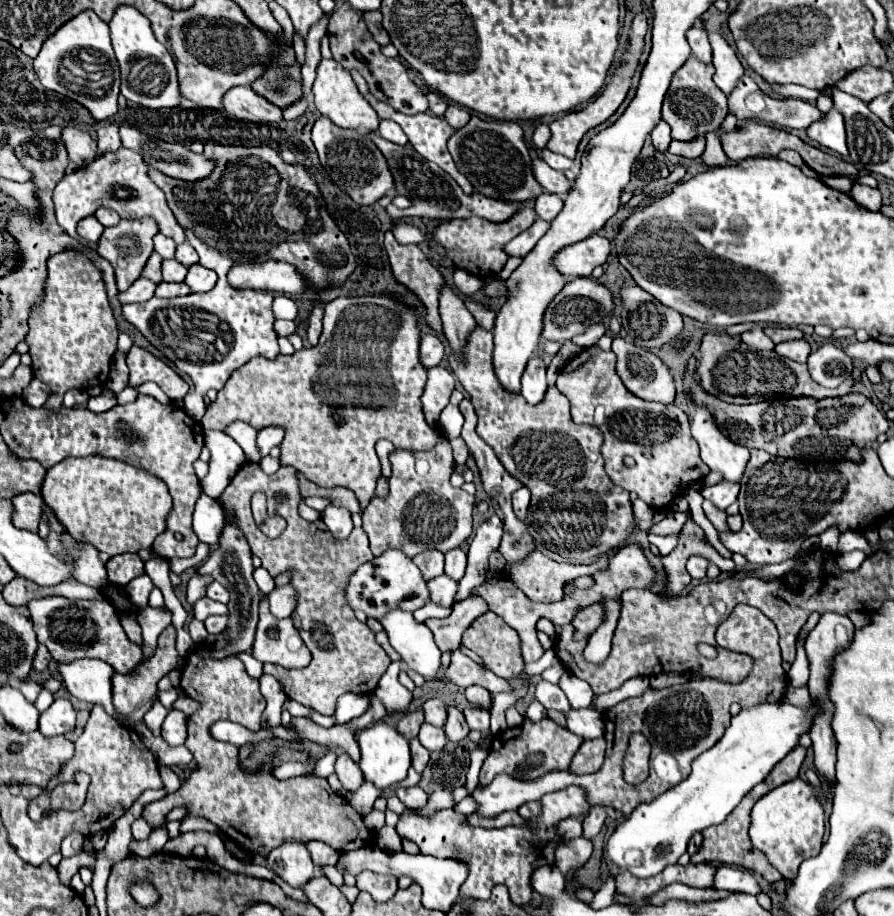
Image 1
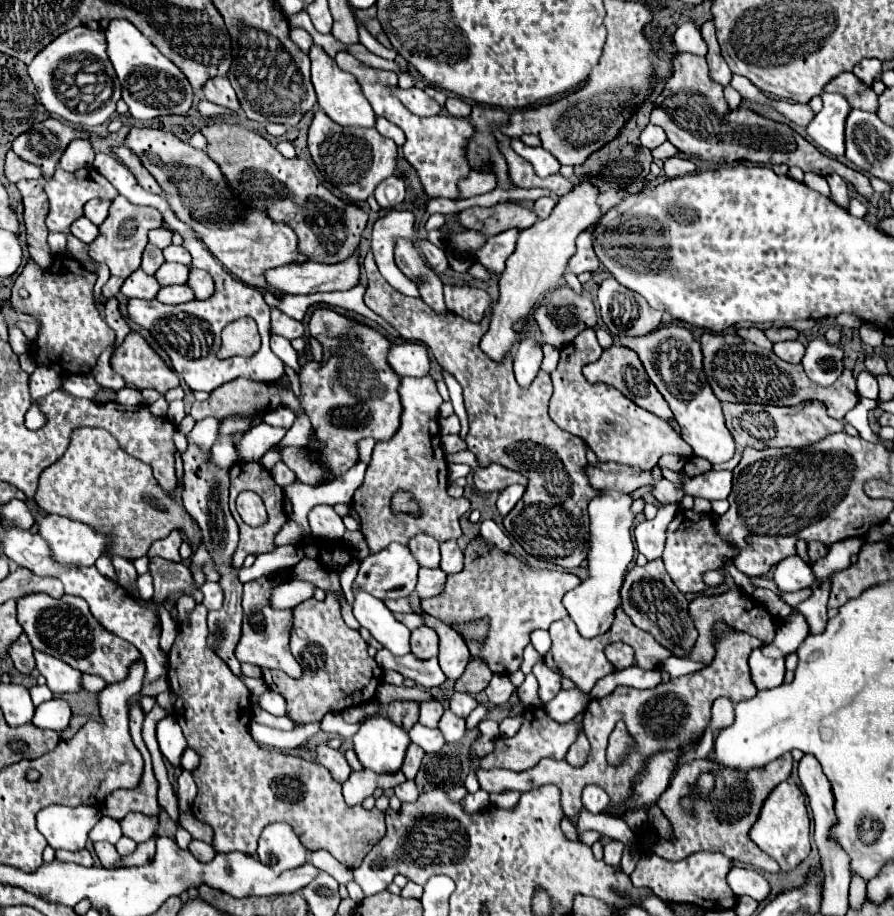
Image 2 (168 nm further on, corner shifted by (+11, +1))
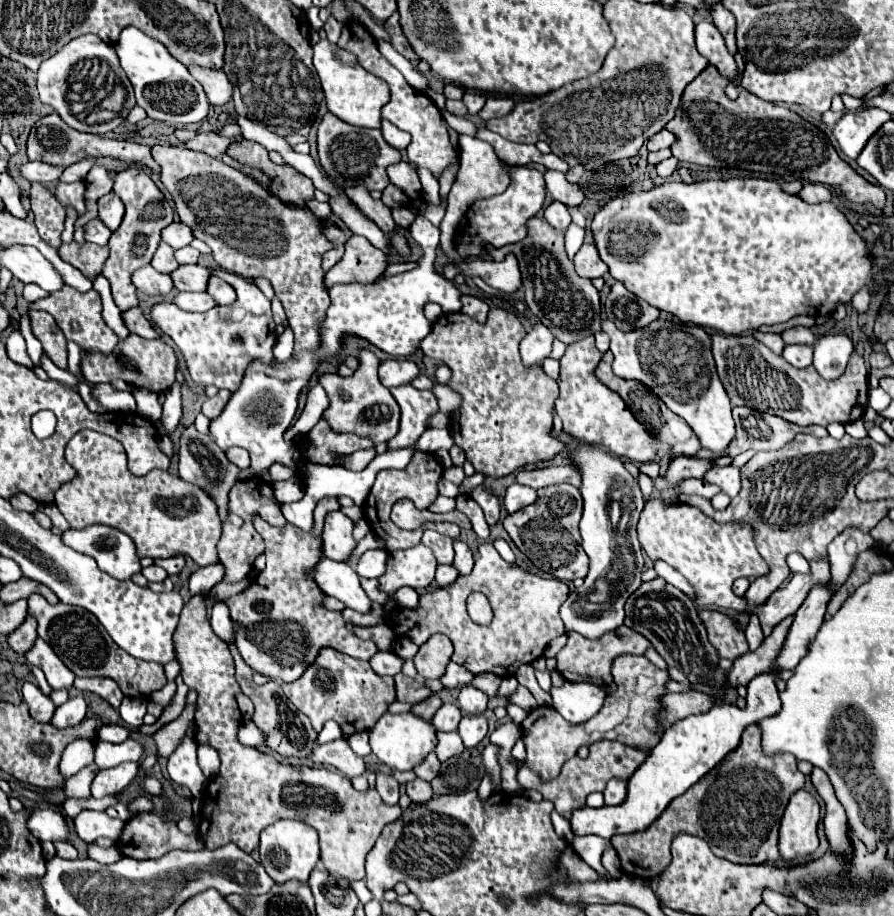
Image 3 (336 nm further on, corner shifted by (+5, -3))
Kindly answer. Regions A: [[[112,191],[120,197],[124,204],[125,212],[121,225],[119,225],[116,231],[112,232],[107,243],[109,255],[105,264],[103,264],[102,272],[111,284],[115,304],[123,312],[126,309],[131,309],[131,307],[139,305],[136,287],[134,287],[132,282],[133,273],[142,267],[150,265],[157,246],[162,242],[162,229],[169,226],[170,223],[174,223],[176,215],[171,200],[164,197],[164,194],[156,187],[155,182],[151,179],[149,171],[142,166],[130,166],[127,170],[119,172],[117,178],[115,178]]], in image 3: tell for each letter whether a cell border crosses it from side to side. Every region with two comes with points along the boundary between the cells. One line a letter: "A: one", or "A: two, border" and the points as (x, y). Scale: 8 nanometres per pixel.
A: one

